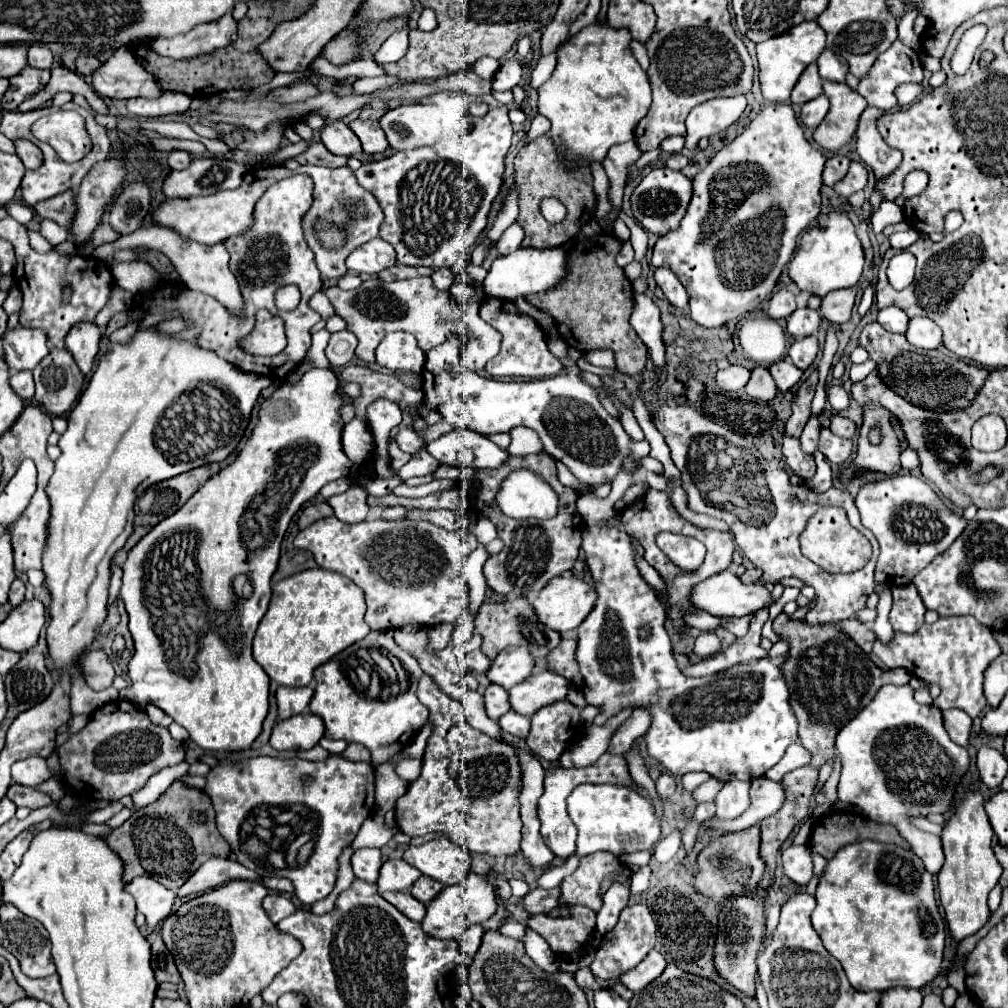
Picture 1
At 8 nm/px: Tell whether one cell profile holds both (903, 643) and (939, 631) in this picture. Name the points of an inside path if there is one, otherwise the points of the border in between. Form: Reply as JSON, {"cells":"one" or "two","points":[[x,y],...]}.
{"cells":"one","points":[[928,649]]}

